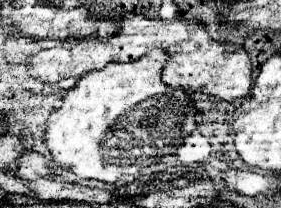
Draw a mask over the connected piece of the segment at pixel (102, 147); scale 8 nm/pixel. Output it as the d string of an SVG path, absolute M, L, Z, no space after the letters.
M153 49L141 59L130 63L111 62L77 79L75 87L63 97L63 105L55 109L45 127L45 143L51 151L51 163L73 171L81 179L117 183L123 177L135 177L143 167L171 155L179 141L195 129L193 101L183 89L171 89L161 81L161 71L169 56L162 49Z

